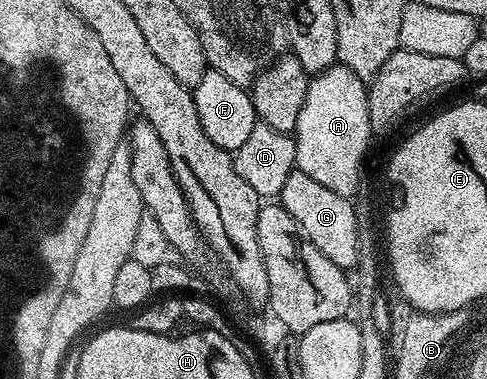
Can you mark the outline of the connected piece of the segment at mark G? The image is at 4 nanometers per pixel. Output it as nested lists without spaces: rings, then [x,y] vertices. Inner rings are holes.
[[[295,168],[290,175],[286,175],[286,184],[278,198],[278,204],[298,223],[300,232],[330,263],[334,263],[339,269],[352,271],[357,268],[359,259],[359,231],[356,227],[355,207],[349,198],[322,187],[322,183],[304,174],[302,170]]]

